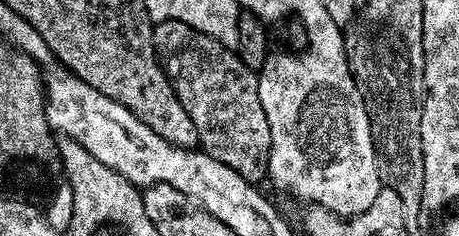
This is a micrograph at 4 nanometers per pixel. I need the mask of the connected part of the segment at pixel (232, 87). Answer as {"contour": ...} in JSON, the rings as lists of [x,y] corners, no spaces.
{"contour":[[[181,21],[156,22],[153,48],[179,103],[195,123],[200,148],[243,179],[264,182],[269,176],[271,127],[267,127],[267,115],[259,103],[257,73],[247,68],[234,50]]]}

